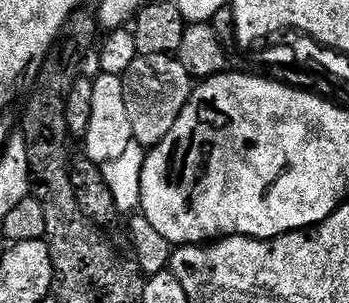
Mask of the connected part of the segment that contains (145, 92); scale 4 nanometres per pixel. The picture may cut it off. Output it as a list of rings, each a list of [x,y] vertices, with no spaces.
[[[145,55],[133,59],[129,71],[123,76],[125,91],[125,107],[129,111],[129,124],[133,127],[133,135],[137,144],[154,147],[173,131],[173,123],[177,123],[177,115],[185,107],[191,97],[193,78],[185,67],[181,67],[175,55]]]

